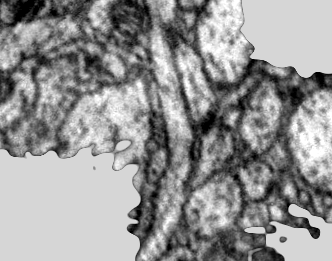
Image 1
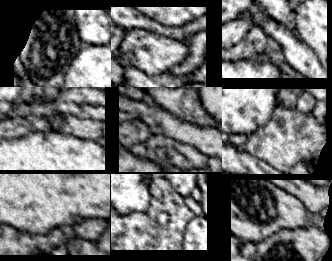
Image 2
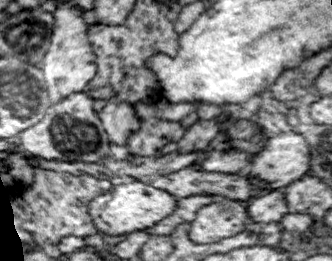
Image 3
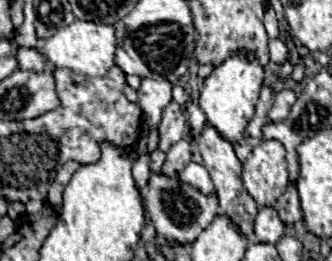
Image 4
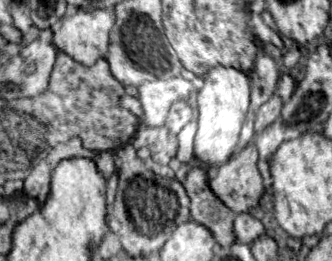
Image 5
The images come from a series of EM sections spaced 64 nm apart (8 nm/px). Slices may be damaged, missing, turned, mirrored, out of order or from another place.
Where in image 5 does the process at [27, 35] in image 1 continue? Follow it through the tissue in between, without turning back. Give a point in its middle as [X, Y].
[85, 35]

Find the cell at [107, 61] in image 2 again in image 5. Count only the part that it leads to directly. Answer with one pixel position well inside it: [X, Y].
[188, 251]

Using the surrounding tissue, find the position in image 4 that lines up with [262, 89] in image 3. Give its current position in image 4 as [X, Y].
[141, 238]

